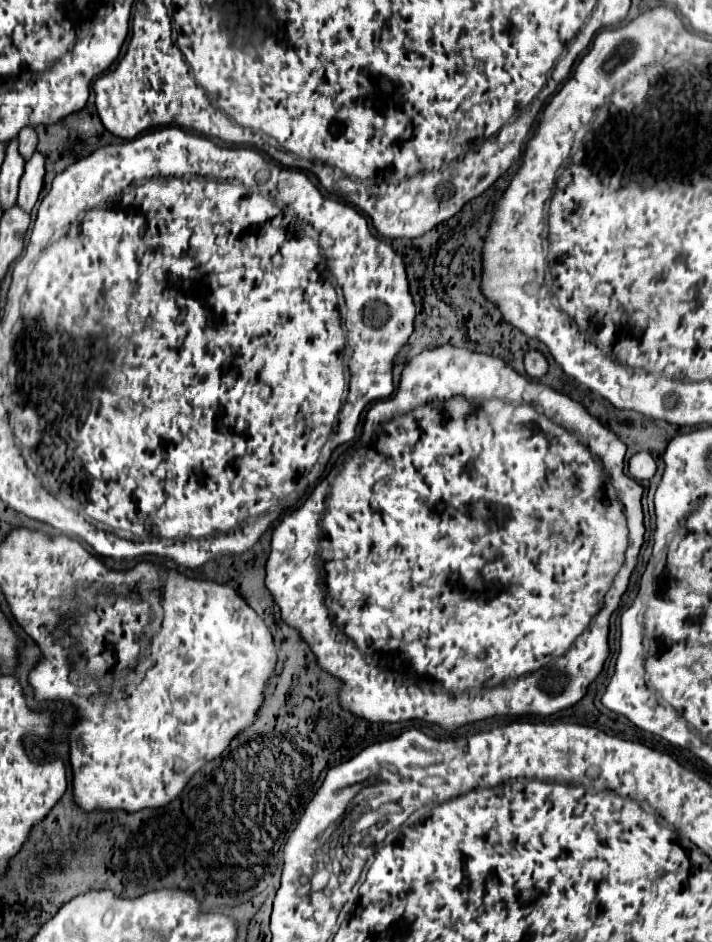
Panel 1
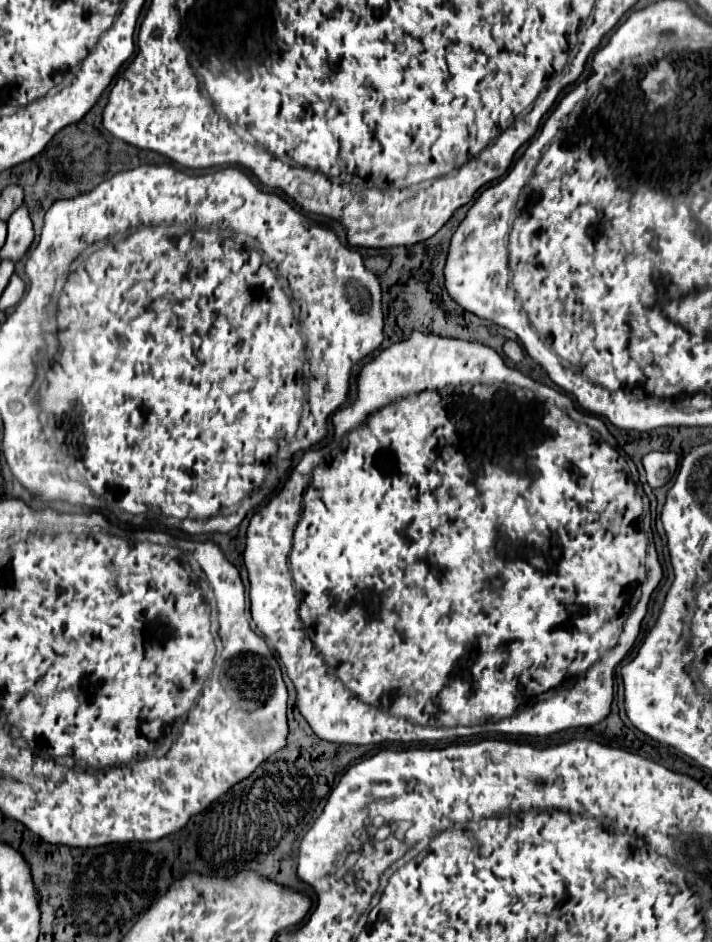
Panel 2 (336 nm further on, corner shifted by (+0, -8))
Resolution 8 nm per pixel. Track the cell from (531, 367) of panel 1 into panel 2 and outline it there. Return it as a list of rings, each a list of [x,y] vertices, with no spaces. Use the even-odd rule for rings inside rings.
[[[506,340],[504,342],[504,354],[512,360],[512,362],[520,362],[522,360],[522,348],[518,342],[514,340]]]

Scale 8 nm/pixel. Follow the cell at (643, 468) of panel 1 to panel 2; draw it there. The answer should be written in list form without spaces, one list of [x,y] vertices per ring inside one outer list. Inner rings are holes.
[[[650,452],[642,460],[646,468],[646,480],[652,488],[660,488],[666,482],[672,480],[676,466],[678,466],[678,456],[676,452]]]

